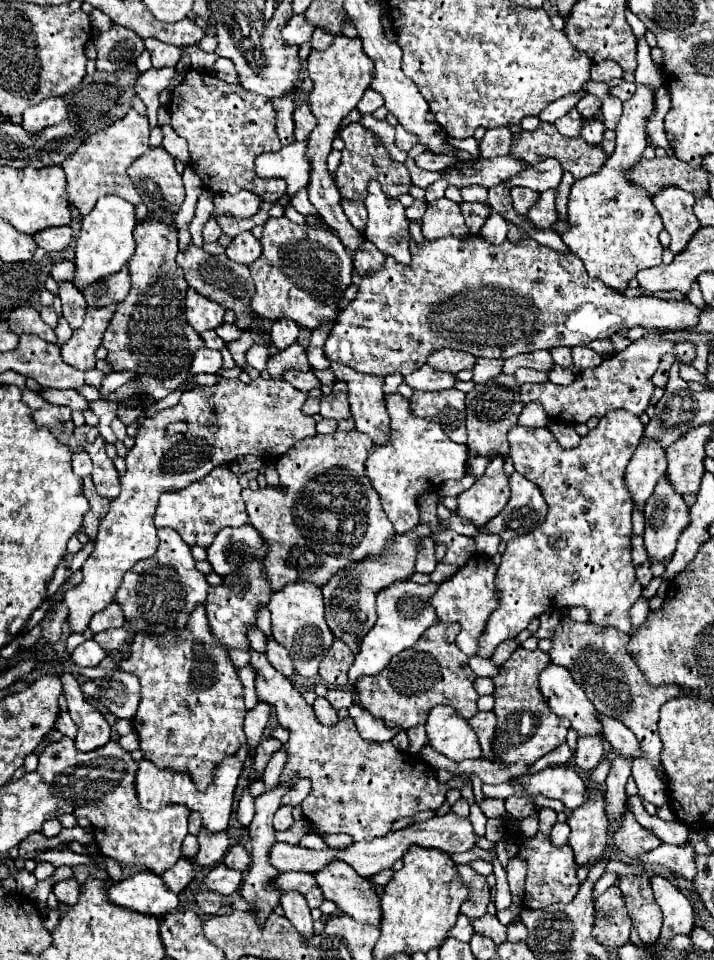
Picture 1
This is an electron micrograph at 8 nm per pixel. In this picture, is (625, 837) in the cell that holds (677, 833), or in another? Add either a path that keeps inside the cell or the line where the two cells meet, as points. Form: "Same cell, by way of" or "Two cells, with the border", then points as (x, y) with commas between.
Two cells, with the border (629, 809), (632, 809), (636, 820), (646, 830), (652, 831), (663, 843)

